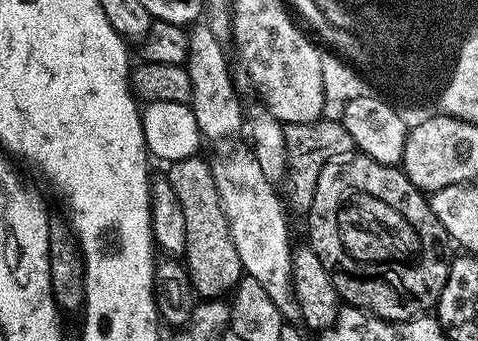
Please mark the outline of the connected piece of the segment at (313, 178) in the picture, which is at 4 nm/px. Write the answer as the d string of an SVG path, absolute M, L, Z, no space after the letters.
M322 118L316 120L314 124L287 124L283 127L283 138L285 139L285 183L286 192L289 194L289 202L287 198L287 208L290 213L301 212L308 213L311 202L315 198L315 182L319 182L319 174L323 170L323 166L327 166L327 162L334 159L338 154L349 154L354 151L353 139L351 134L347 134L345 127L341 125L340 119Z

